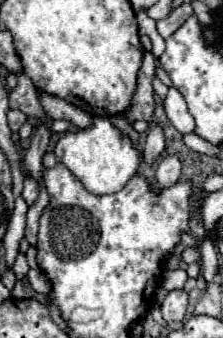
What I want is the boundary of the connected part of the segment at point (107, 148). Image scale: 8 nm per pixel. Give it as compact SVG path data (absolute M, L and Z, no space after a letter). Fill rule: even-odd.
M94 117L94 125L82 131L68 131L54 145L56 159L66 165L90 193L106 195L120 191L138 169L138 151L132 147L130 139L124 137L108 117Z

